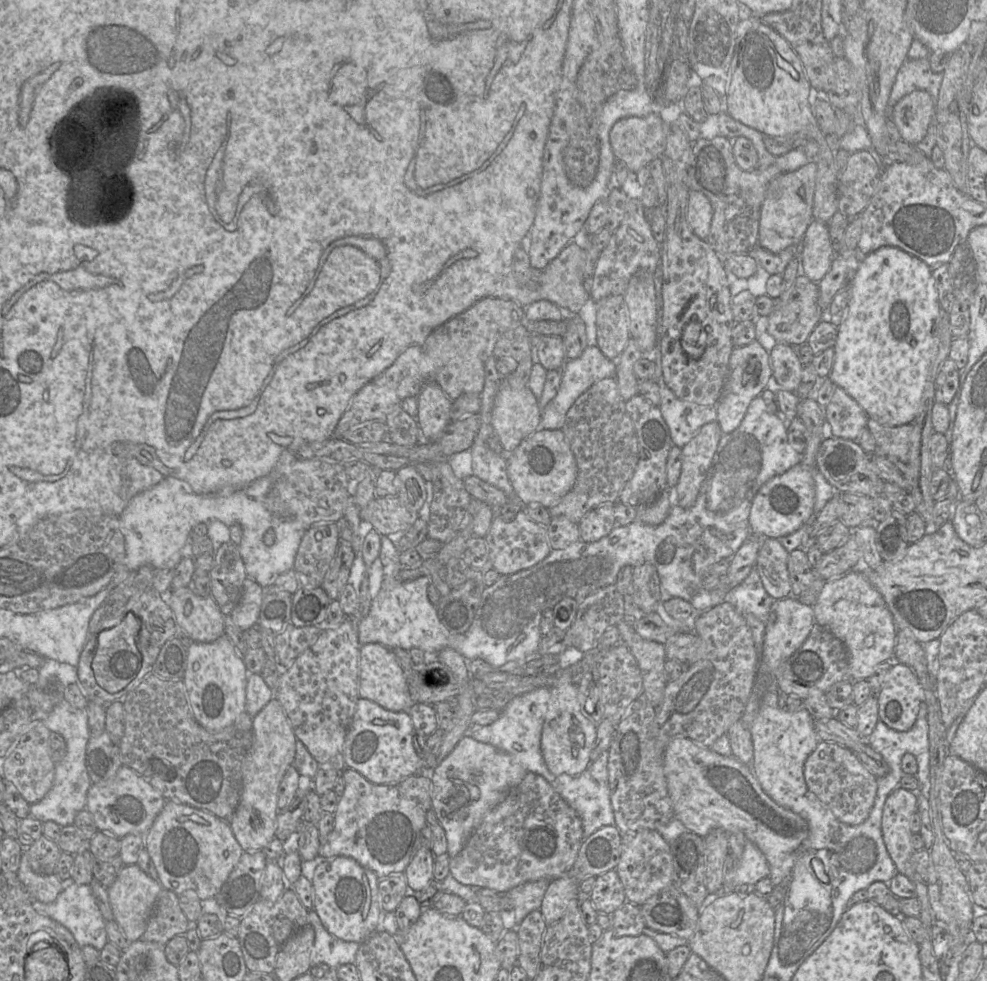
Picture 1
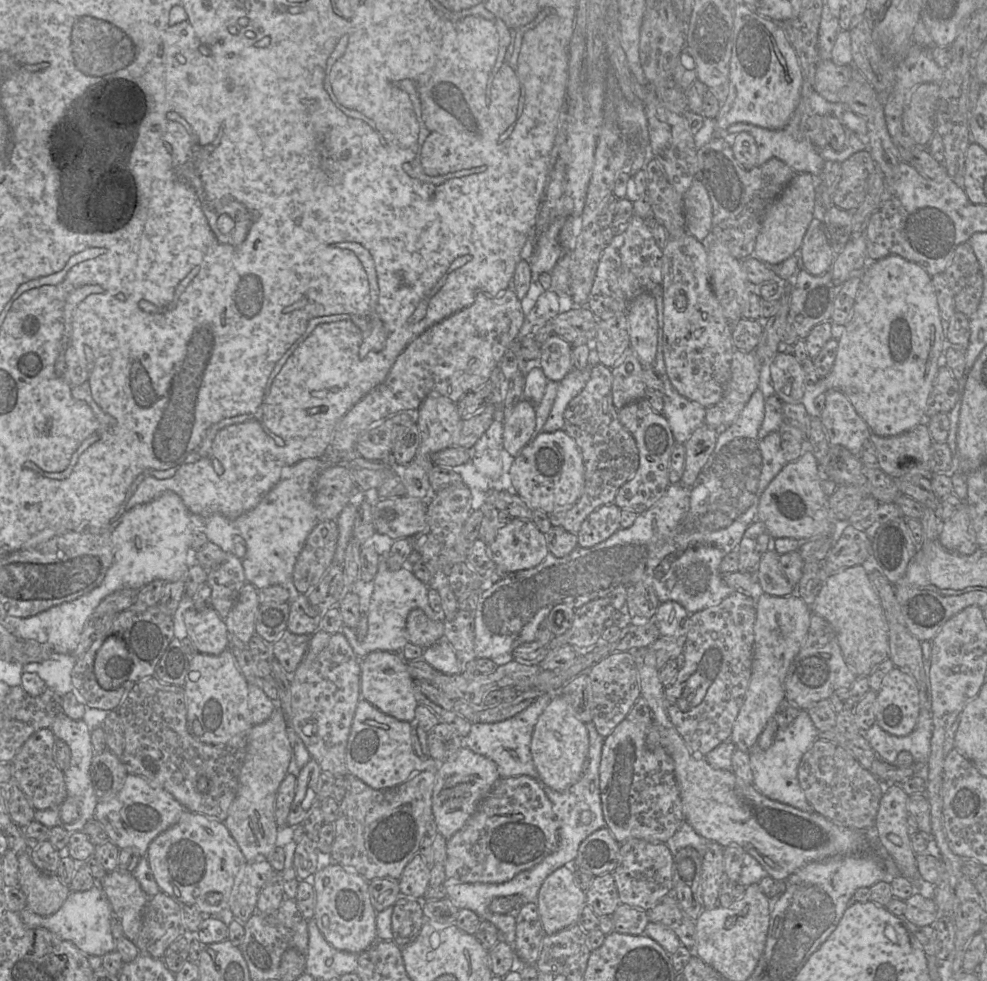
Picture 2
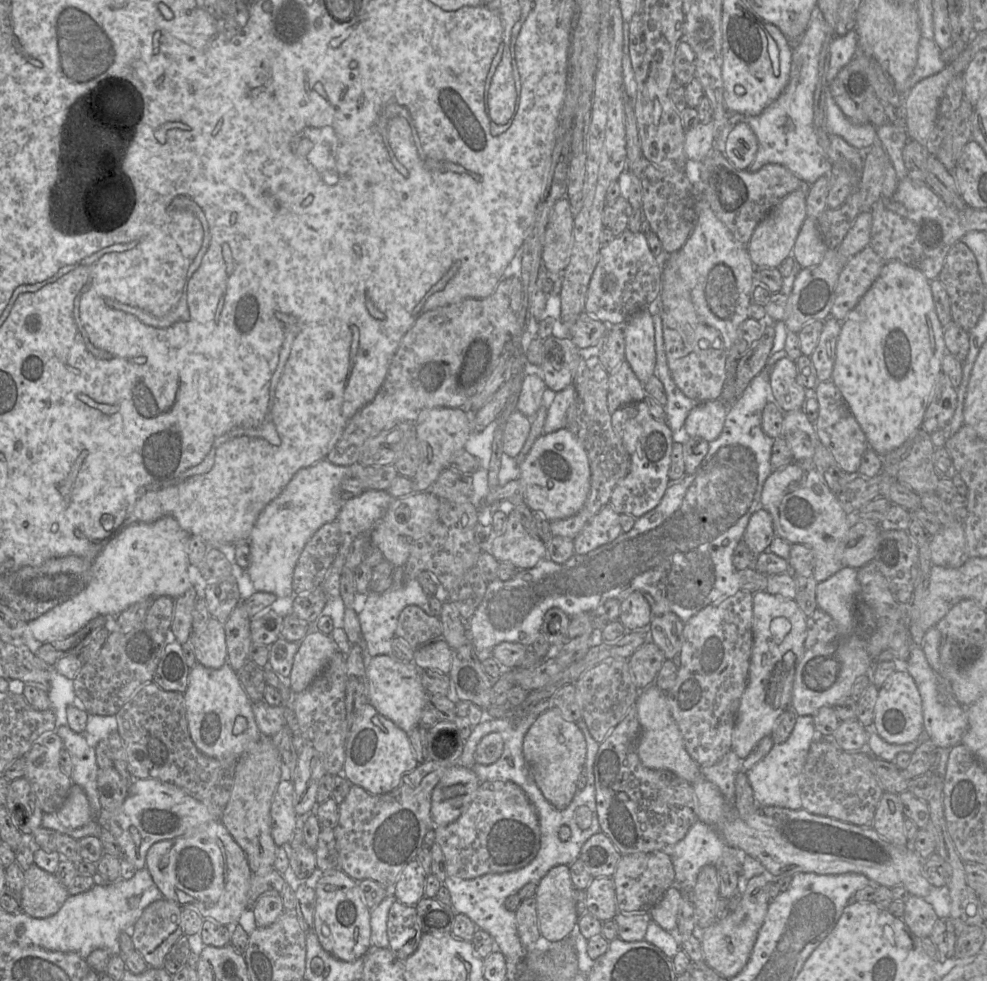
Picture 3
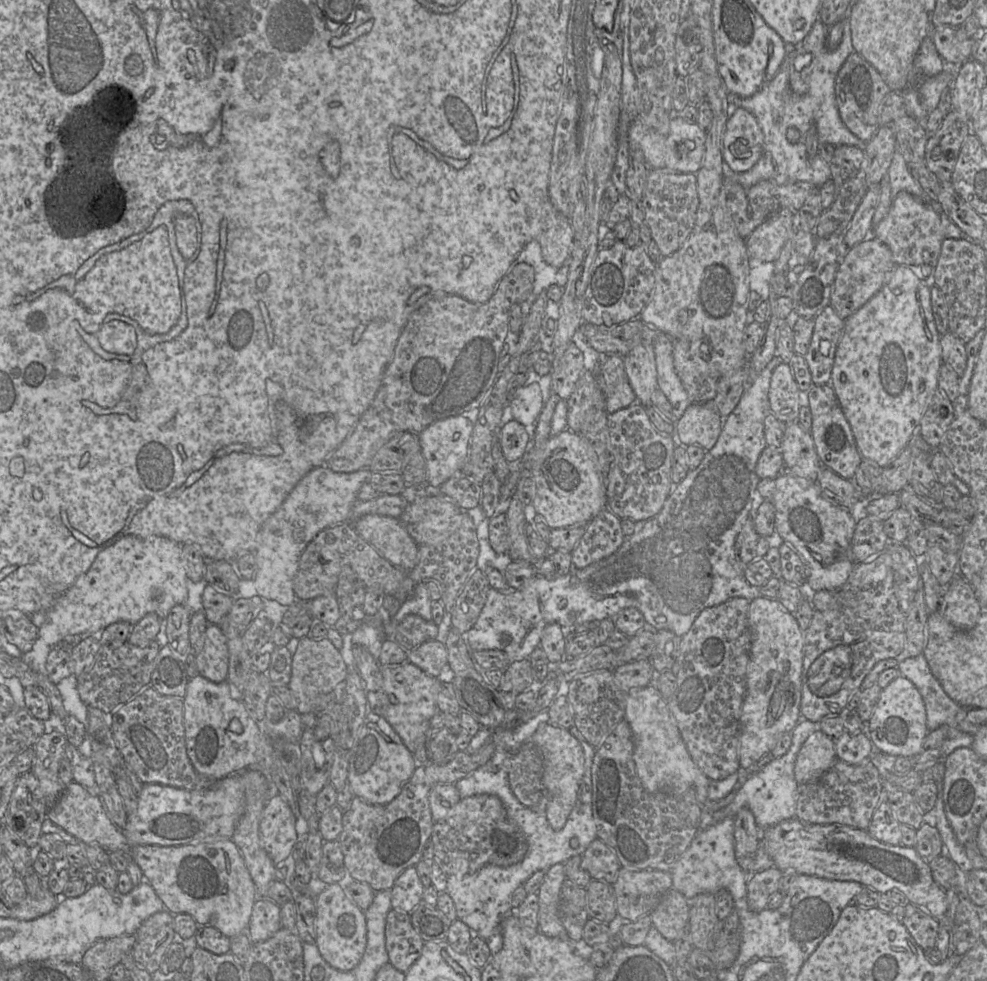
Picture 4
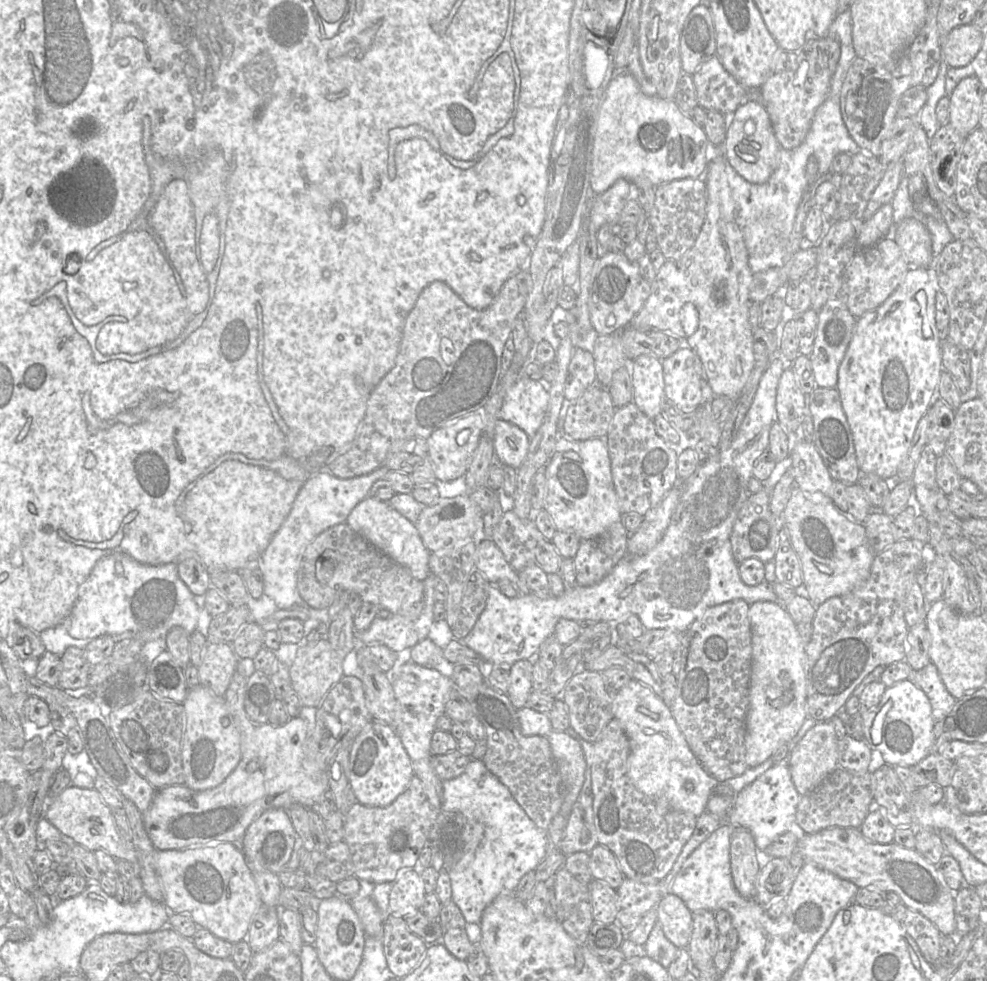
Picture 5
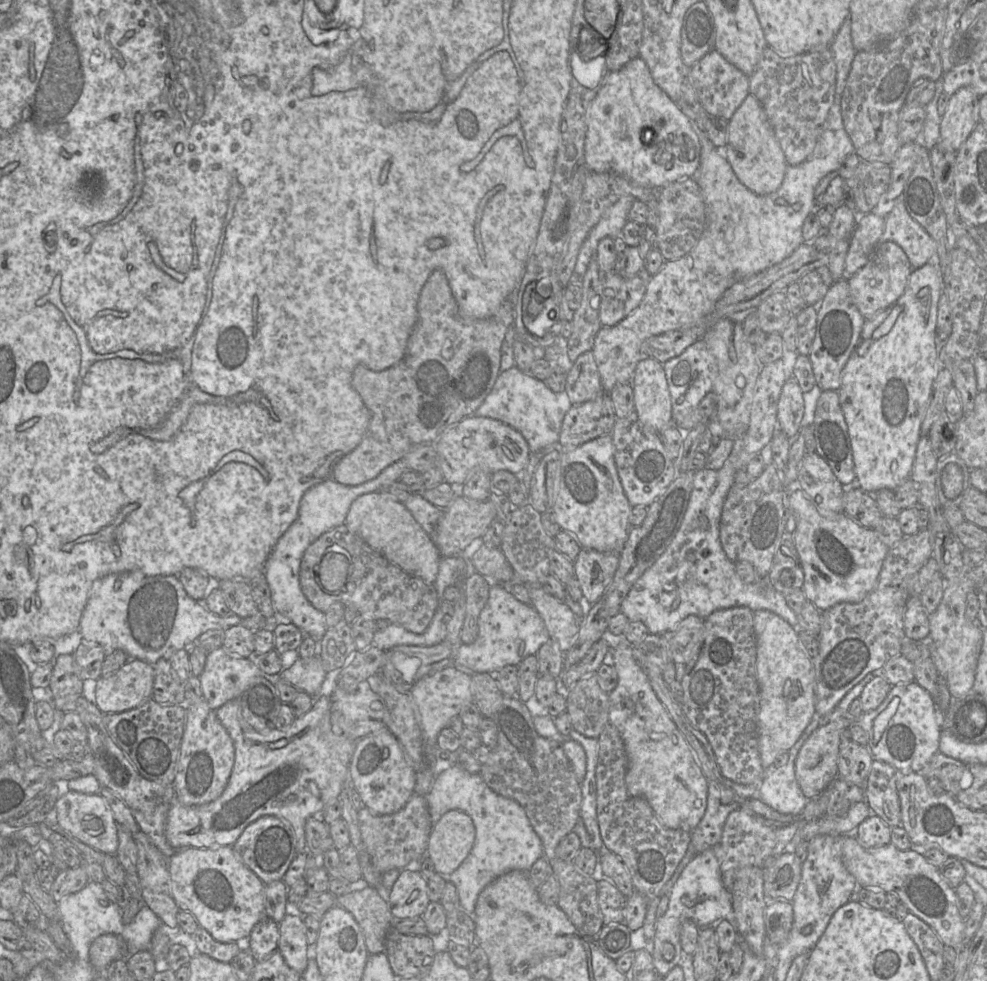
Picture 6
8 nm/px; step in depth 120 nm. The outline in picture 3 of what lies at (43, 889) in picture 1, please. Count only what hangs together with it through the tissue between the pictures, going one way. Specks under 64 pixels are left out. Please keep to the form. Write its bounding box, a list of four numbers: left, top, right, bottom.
[21,863,69,918]

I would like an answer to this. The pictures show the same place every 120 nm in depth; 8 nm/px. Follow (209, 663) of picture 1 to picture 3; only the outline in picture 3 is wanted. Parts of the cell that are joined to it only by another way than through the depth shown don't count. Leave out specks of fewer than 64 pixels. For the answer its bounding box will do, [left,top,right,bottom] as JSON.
[184,663,263,759]

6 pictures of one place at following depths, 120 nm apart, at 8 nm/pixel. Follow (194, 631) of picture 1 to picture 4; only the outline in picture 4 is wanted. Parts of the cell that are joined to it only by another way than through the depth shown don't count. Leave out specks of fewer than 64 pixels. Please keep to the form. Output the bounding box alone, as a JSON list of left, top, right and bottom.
[195,624,228,683]

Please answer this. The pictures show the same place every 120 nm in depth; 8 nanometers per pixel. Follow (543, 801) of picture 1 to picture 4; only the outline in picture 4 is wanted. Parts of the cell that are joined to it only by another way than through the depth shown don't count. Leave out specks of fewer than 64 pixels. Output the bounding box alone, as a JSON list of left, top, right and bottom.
[430,794,528,876]

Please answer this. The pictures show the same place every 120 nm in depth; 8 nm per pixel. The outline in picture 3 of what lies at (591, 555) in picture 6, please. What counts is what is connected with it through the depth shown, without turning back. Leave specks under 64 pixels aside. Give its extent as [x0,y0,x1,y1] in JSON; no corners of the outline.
[573,505,622,554]

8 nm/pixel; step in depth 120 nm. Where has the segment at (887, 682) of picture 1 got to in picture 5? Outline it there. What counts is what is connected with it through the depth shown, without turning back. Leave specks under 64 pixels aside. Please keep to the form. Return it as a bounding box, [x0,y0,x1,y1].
[860,680,934,767]

